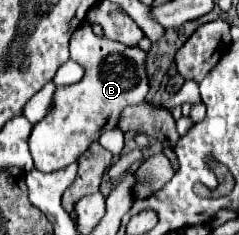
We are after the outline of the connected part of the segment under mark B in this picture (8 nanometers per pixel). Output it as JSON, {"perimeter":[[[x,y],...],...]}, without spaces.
{"perimeter":[[[87,32],[71,36],[71,58],[85,68],[85,76],[71,86],[57,88],[53,106],[29,136],[29,148],[35,168],[55,172],[75,162],[91,142],[99,140],[105,126],[115,128],[127,106],[145,102],[149,92],[149,74],[145,68],[147,52],[137,46],[123,46],[111,40],[87,40]]]}

